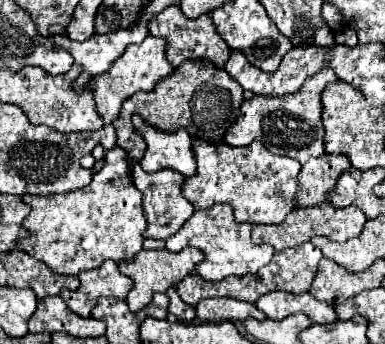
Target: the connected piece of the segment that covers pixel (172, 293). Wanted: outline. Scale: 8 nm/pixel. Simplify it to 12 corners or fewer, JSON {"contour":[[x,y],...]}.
{"contour":[[168,288],[168,312],[184,322],[194,320],[194,308],[184,304],[174,288]]}

